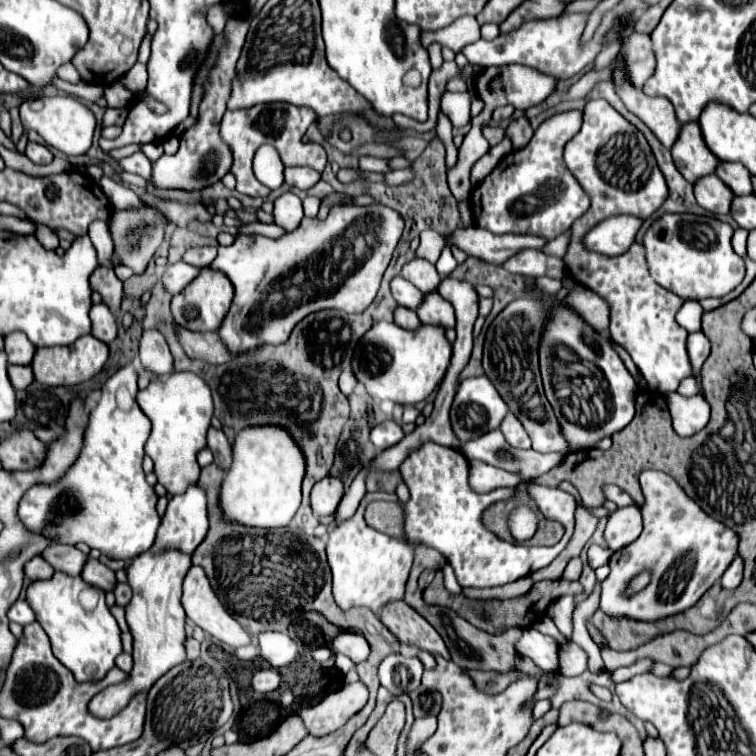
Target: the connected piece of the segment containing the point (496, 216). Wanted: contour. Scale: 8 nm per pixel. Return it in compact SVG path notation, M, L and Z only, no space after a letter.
M571 110L555 114L537 128L525 148L507 154L493 172L485 176L481 188L477 184L469 196L475 226L493 234L537 234L547 240L567 232L591 206L589 196L563 164L563 146L579 132L579 128L581 112Z

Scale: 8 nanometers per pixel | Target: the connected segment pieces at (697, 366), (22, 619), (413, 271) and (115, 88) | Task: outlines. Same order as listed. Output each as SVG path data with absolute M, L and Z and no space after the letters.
M693 332L689 334L687 338L687 352L689 352L689 360L693 364L693 372L697 376L697 372L701 370L705 358L709 356L709 350L711 350L711 342L705 338L703 332Z
M17 600L9 612L7 612L7 618L11 622L17 622L17 624L33 624L35 622L35 612L31 610L31 606L25 602L25 600Z
M415 258L415 260L407 262L407 264L403 266L401 276L403 276L405 280L409 280L411 284L415 284L423 294L435 292L437 286L439 286L439 282L441 282L435 266L429 264L427 260L421 260L421 258Z
M113 82L105 86L105 100L109 108L125 108L133 100L133 94L121 82Z

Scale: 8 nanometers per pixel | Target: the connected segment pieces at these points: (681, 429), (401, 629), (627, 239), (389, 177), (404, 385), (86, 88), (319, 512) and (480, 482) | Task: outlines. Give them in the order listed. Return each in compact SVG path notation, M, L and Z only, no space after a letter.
M671 392L667 394L667 404L673 418L673 430L683 438L697 434L709 424L709 406L703 396L685 398L677 392Z
M389 602L381 612L381 622L399 638L399 642L417 646L421 650L427 650L431 654L439 654L451 660L449 648L441 640L441 634L409 604Z
M613 216L599 222L583 238L585 250L599 252L605 256L619 256L629 250L641 220L635 216Z
M393 170L393 172L385 174L385 182L389 186L405 186L405 184L409 184L409 180L413 180L411 170Z
M377 322L355 348L351 368L373 400L391 400L401 406L415 406L427 400L443 380L451 360L451 344L439 326L403 330L393 322Z
M55 80L55 86L61 88L63 92L67 92L67 94L71 94L71 96L77 96L77 98L83 98L83 100L89 100L89 102L97 102L97 100L103 98L103 88L95 86L95 84L85 84L85 82L69 84L69 82L63 82L63 80Z
M323 478L311 490L311 508L315 516L329 516L337 510L343 496L343 482L339 478Z
M471 460L471 470L469 470L469 484L475 492L491 492L495 488L511 488L517 486L521 480L515 474L509 474L505 470L497 470L493 466L481 464Z

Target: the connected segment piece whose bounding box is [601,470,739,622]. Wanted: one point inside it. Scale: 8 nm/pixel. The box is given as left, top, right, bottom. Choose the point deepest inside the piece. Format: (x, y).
(677, 535)

